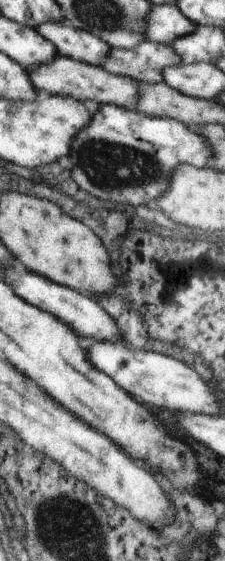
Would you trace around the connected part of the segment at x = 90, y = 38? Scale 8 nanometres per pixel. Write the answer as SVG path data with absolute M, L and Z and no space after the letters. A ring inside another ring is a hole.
M47 23L35 27L47 40L51 40L58 49L59 56L68 56L70 59L82 63L102 66L111 55L111 47L107 40L92 32L74 29L68 23Z

